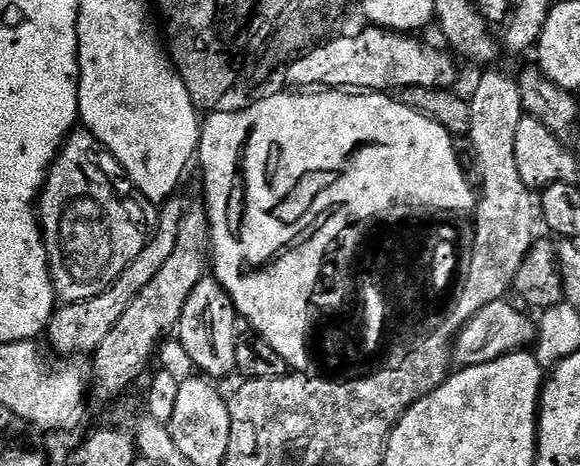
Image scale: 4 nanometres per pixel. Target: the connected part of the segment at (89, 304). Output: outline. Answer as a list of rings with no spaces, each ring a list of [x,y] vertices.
[[[169,198],[163,201],[160,212],[160,221],[156,224],[156,233],[147,237],[142,254],[122,270],[122,274],[112,283],[112,287],[107,288],[102,294],[98,294],[89,300],[83,300],[77,304],[61,303],[48,319],[46,337],[48,336],[47,347],[53,348],[55,355],[60,358],[80,358],[83,352],[87,354],[95,353],[98,346],[102,346],[103,340],[110,335],[110,330],[126,314],[126,306],[142,294],[142,289],[146,287],[157,276],[158,270],[162,270],[170,254],[174,254],[174,246],[178,246],[178,230],[186,211],[185,201],[180,198]]]

